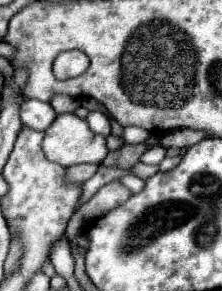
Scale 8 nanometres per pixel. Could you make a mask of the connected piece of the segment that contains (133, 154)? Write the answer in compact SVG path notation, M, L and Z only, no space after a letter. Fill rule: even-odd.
M124 144L124 146L120 146L118 150L108 152L108 156L104 158L102 164L114 166L114 168L122 168L122 170L130 170L130 168L140 160L140 156L142 156L144 152L146 152L146 146L144 146L144 144L136 144L136 146Z

